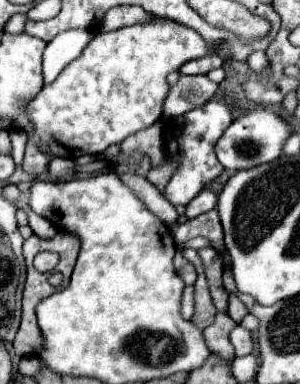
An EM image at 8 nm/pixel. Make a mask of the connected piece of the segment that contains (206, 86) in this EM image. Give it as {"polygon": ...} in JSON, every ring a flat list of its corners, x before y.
{"polygon":[[179,76,179,80,169,88,167,100,163,102,163,116,175,118,189,108,203,106,217,92,217,84,207,76]]}

